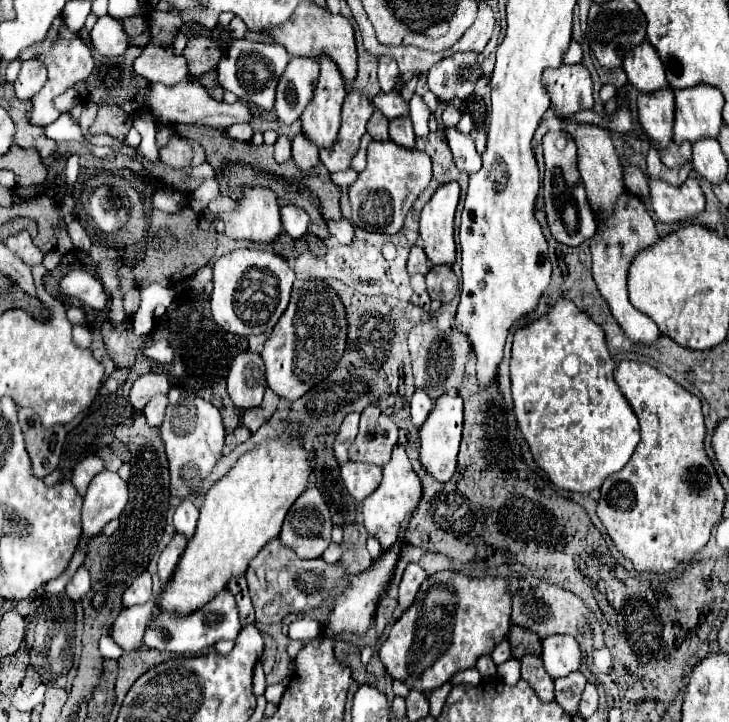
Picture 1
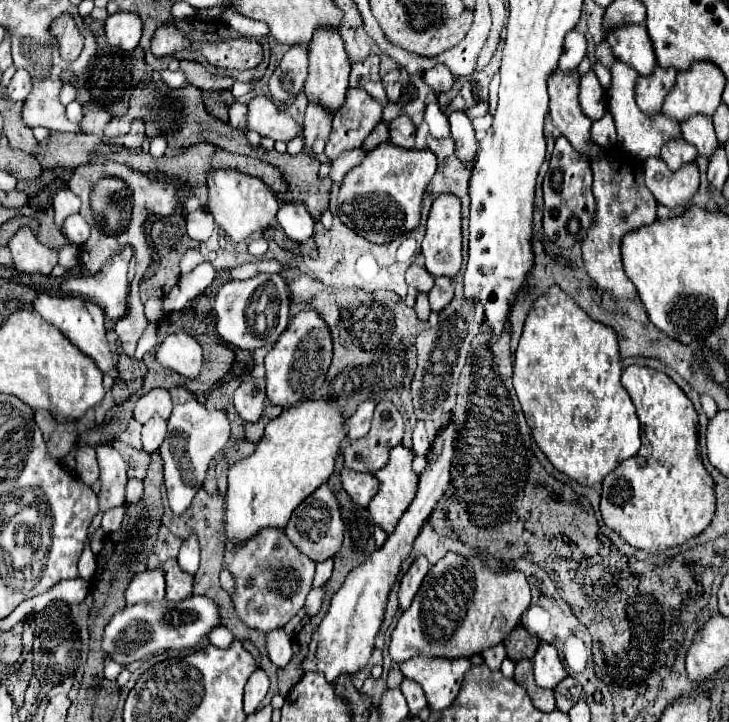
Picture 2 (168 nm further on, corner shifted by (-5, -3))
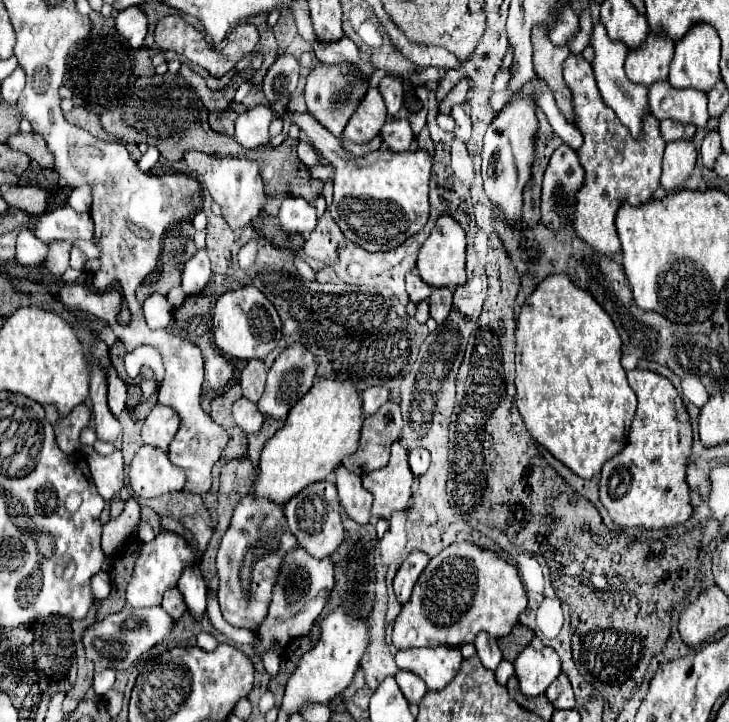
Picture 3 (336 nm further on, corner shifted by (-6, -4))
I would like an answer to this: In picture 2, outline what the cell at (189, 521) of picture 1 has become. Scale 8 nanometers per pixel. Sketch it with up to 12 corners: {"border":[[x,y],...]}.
{"border":[[196,531],[182,543],[178,563],[194,575],[200,561]]}

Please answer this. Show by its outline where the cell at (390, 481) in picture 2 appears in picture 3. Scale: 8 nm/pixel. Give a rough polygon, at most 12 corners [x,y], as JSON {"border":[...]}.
{"border":[[397,440],[385,468],[361,476],[373,516],[407,510],[413,474]]}

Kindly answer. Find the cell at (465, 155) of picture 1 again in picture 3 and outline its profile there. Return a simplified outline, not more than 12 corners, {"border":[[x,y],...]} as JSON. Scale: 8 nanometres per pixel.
{"border":[[453,106],[455,136],[471,138],[471,118],[463,106]]}

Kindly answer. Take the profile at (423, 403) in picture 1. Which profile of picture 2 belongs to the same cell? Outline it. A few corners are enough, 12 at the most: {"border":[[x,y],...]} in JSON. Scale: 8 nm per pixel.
{"border":[[426,421],[416,423],[412,451],[426,455],[430,447],[430,427]]}

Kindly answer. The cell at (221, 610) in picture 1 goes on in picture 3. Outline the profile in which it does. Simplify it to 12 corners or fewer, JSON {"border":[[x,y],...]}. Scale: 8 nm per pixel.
{"border":[[161,606],[91,624],[81,642],[95,668],[129,668],[171,632]]}

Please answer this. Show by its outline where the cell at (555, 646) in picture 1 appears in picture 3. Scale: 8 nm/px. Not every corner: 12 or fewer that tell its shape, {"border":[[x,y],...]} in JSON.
{"border":[[527,646],[513,662],[527,696],[561,674],[553,648]]}

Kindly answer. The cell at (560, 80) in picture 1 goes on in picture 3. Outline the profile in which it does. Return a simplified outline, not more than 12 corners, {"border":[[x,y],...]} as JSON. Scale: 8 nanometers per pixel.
{"border":[[581,54],[563,62],[585,170],[577,234],[613,258],[615,214],[659,186],[653,114],[633,138]]}

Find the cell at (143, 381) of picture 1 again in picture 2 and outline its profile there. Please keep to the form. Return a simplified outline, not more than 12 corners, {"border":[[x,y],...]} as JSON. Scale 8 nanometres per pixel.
{"border":[[150,389],[136,401],[134,419],[146,423],[154,413],[168,419],[168,389]]}

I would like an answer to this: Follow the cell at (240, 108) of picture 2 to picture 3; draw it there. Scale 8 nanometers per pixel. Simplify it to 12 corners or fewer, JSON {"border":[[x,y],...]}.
{"border":[[255,106],[235,122],[245,148],[269,144],[269,106]]}

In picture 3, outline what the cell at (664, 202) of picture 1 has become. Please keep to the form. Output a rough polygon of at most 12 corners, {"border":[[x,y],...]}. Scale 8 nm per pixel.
{"border":[[691,140],[665,146],[661,186],[675,192],[695,166]]}

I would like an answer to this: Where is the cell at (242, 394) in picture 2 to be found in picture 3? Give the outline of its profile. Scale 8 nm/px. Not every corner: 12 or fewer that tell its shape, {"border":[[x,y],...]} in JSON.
{"border":[[247,398],[233,404],[233,420],[245,434],[263,426],[263,414]]}

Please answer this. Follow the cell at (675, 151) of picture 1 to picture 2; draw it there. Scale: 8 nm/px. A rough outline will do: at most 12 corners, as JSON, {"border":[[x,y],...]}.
{"border":[[612,65],[608,107],[618,145],[640,161],[660,157],[682,139],[664,113],[652,119],[636,105],[640,75]]}

